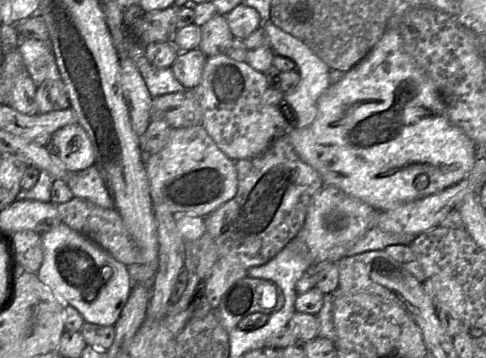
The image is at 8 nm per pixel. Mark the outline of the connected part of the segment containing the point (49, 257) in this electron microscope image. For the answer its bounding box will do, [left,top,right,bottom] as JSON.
[36,222,133,326]

